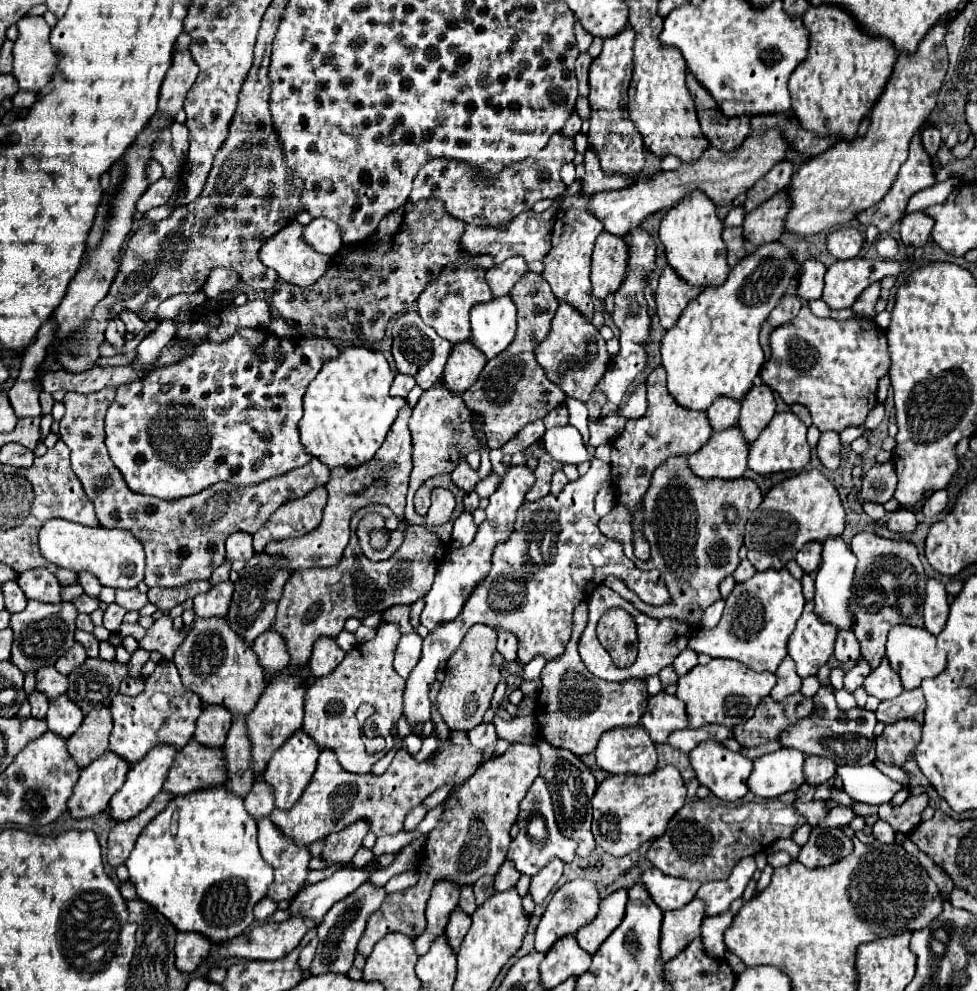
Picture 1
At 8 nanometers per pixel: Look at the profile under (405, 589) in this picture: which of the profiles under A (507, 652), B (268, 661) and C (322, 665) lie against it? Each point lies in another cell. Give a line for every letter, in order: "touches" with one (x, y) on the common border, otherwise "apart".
A: apart
B: touches (284, 646)
C: touches (314, 644)

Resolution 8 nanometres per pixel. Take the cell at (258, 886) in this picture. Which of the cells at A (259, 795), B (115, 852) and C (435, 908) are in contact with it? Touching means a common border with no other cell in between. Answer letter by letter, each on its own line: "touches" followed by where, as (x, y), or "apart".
A: touches (247, 811)
B: touches (143, 830)
C: apart

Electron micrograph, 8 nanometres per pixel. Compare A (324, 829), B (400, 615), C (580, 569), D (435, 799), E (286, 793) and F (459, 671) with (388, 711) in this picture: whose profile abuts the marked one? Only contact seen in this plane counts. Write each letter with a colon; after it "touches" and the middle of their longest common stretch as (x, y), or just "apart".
A: touches (340, 764)
B: touches (395, 624)
C: touches (402, 697)
D: apart
E: touches (311, 738)
F: apart

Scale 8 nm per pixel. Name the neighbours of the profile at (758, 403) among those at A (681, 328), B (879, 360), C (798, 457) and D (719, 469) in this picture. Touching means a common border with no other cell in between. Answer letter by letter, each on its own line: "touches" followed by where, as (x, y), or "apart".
A: touches (745, 393)
B: touches (768, 387)
C: touches (763, 429)
D: touches (741, 435)

